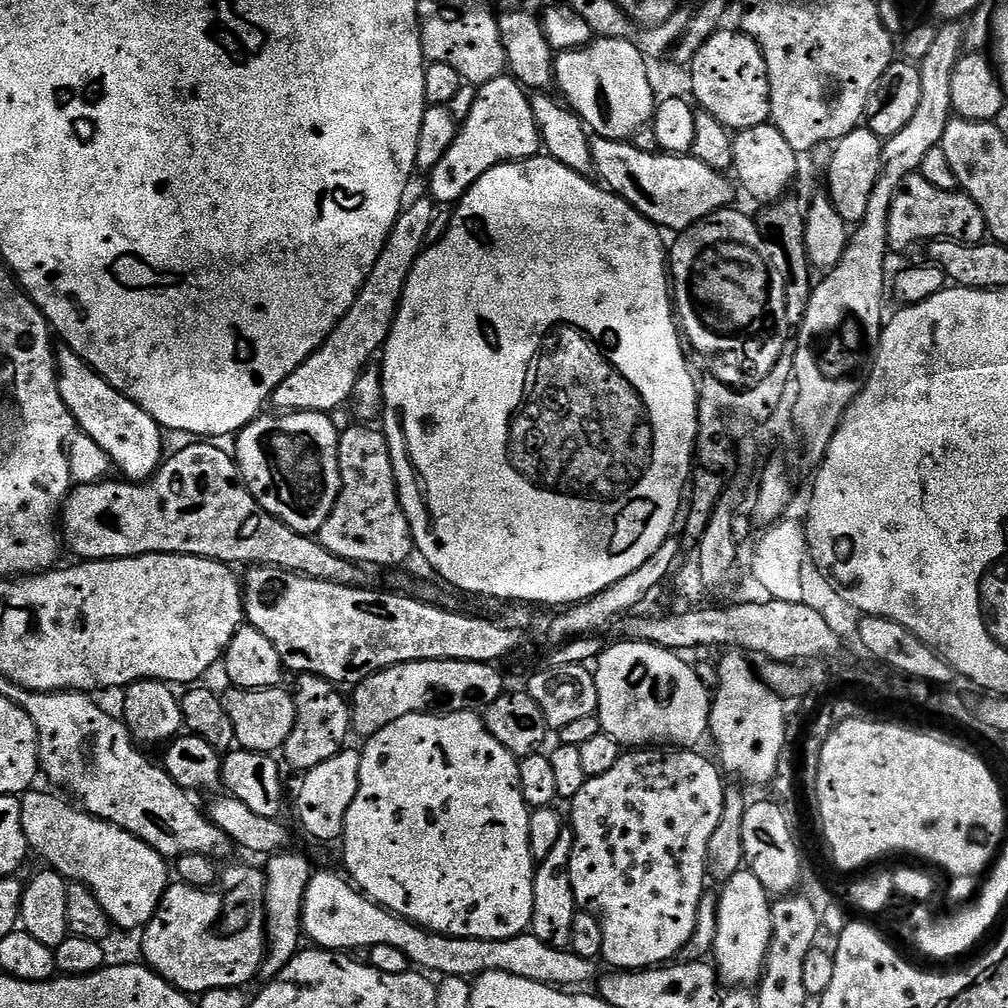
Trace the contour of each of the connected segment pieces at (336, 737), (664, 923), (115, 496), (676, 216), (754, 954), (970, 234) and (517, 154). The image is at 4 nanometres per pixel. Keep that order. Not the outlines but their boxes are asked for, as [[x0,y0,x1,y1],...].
[[282,675,352,774],[570,748,726,970],[62,442,369,588],[590,135,733,234],[712,870,772,986],[888,174,986,253],[428,74,542,203]]

